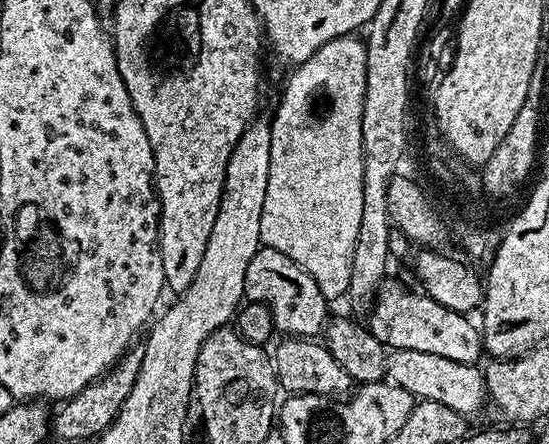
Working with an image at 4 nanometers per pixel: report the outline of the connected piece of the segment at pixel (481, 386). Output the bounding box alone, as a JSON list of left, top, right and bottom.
[386,350,487,417]

